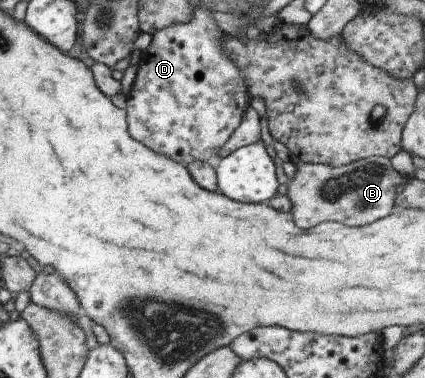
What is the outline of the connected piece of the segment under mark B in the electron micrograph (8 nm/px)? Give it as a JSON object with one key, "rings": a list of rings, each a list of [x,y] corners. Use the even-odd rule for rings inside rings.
{"rings":[[[368,157],[333,167],[312,161],[294,162],[294,175],[287,183],[292,220],[298,228],[312,228],[324,220],[336,220],[348,226],[360,226],[394,212],[394,188],[406,180],[390,165],[387,158]]]}

